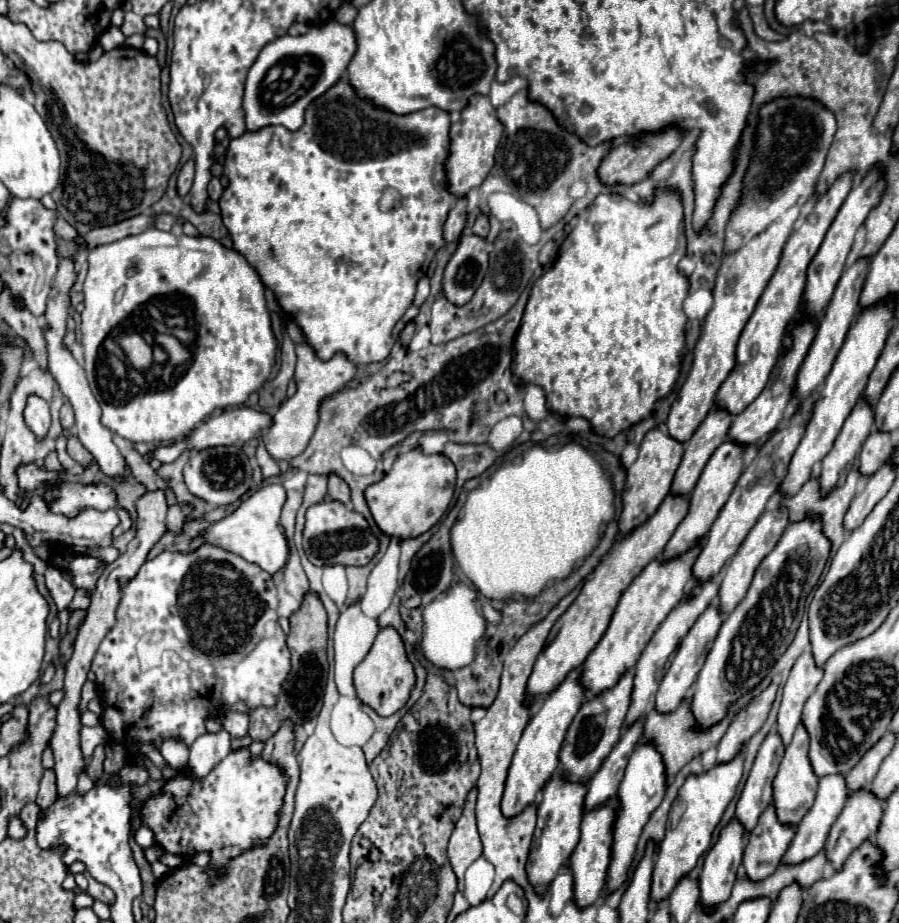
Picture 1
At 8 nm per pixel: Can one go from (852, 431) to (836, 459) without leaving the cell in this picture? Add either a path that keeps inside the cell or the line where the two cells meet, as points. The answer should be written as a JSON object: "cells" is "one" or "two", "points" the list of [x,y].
{"cells":"one","points":[[850,447]]}

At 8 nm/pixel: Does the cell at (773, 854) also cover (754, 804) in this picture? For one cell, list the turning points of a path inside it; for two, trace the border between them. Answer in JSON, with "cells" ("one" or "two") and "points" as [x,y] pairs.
{"cells":"two","points":[[748,831],[755,828],[758,824],[759,816],[772,803]]}

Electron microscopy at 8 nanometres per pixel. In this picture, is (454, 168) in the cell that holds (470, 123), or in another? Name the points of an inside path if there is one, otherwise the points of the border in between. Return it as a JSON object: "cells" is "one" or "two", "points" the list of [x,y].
{"cells":"one","points":[[465,146]]}

